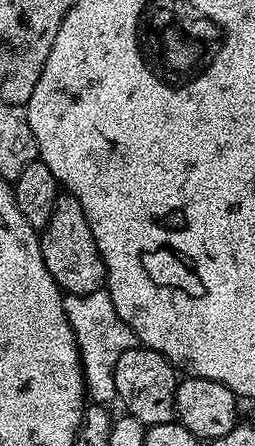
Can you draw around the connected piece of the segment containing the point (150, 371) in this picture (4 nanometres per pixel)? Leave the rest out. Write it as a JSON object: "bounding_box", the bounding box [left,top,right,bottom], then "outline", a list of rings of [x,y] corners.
{"bounding_box":[115,347,179,427],"outline":[[[134,347],[123,351],[119,355],[119,363],[115,363],[115,391],[117,392],[117,401],[122,405],[124,412],[130,417],[139,419],[146,427],[167,423],[174,420],[177,416],[175,407],[175,395],[177,394],[177,382],[179,380],[178,370],[159,351],[146,349],[144,347]]]}

